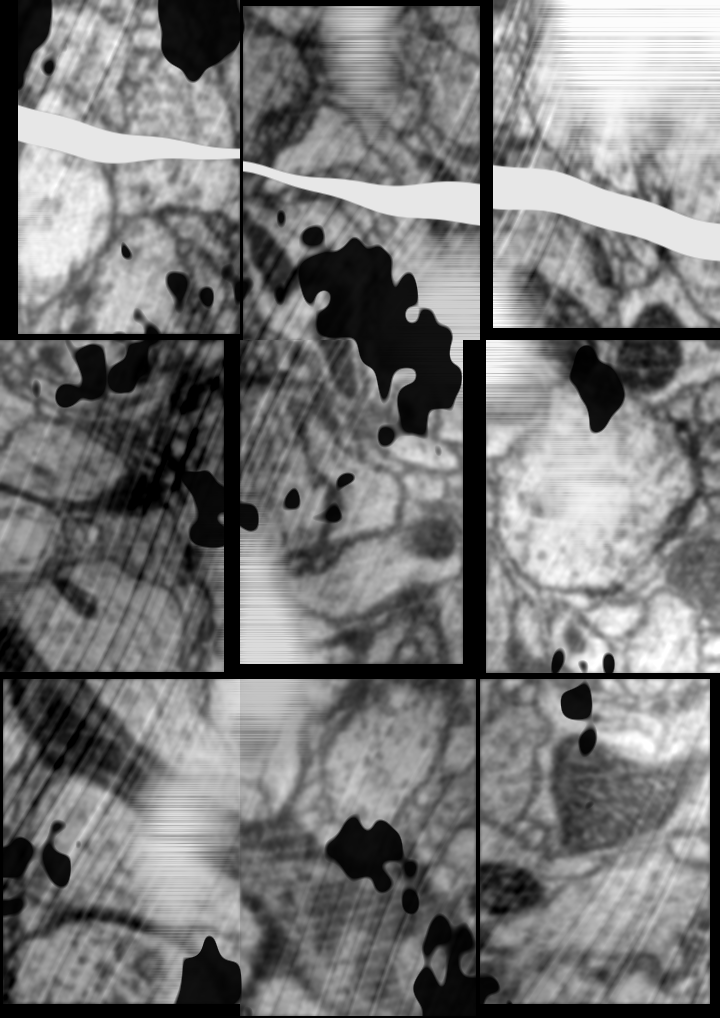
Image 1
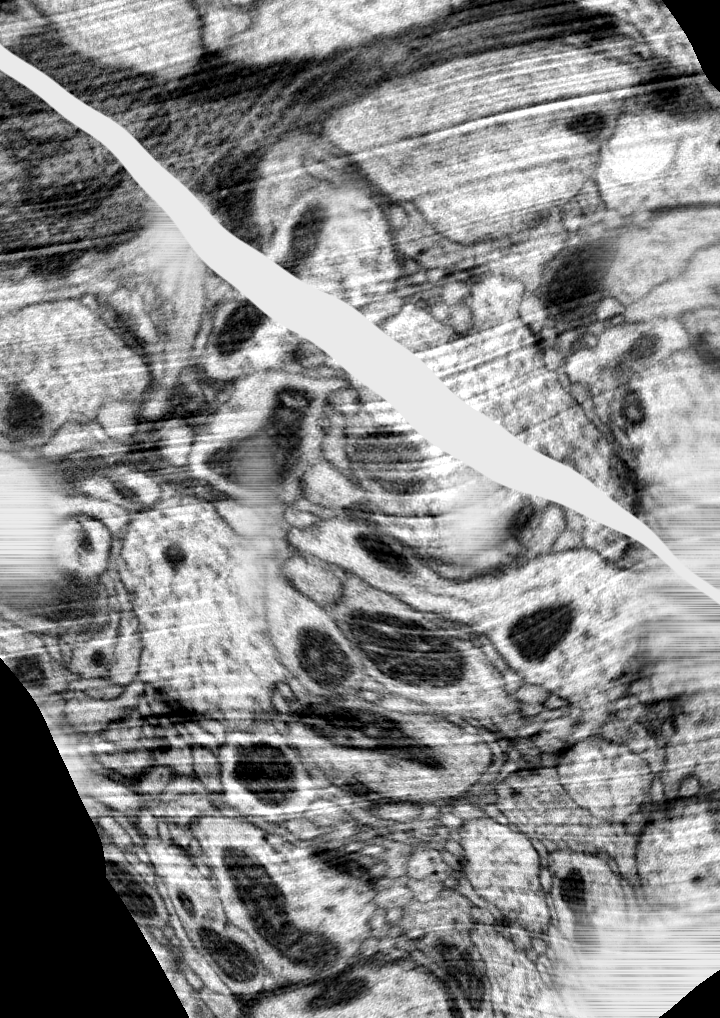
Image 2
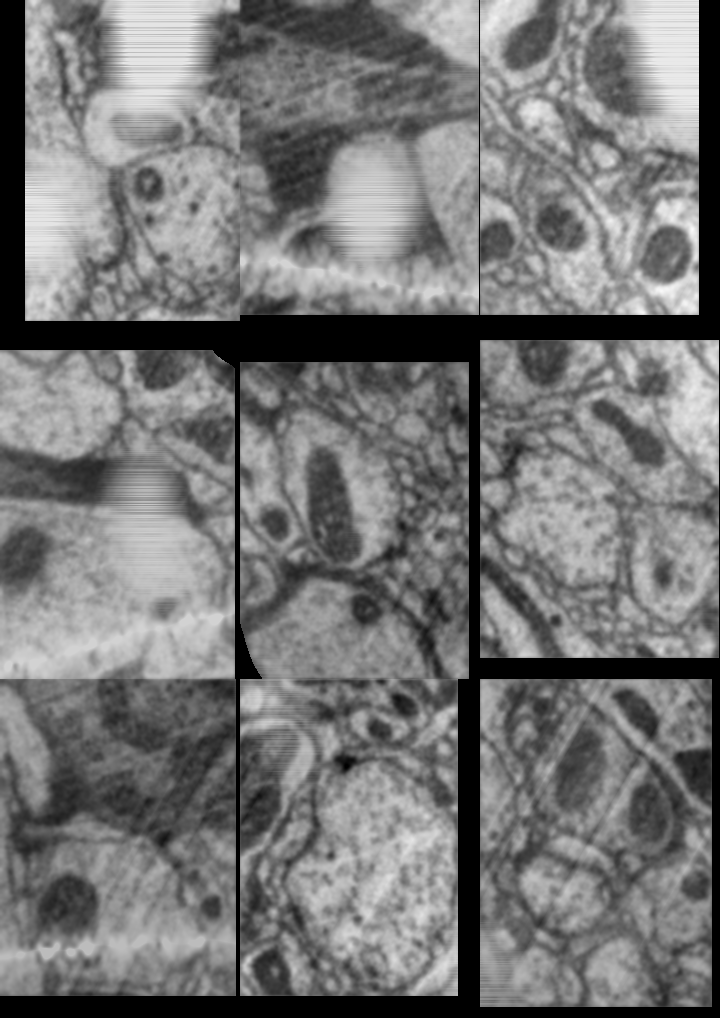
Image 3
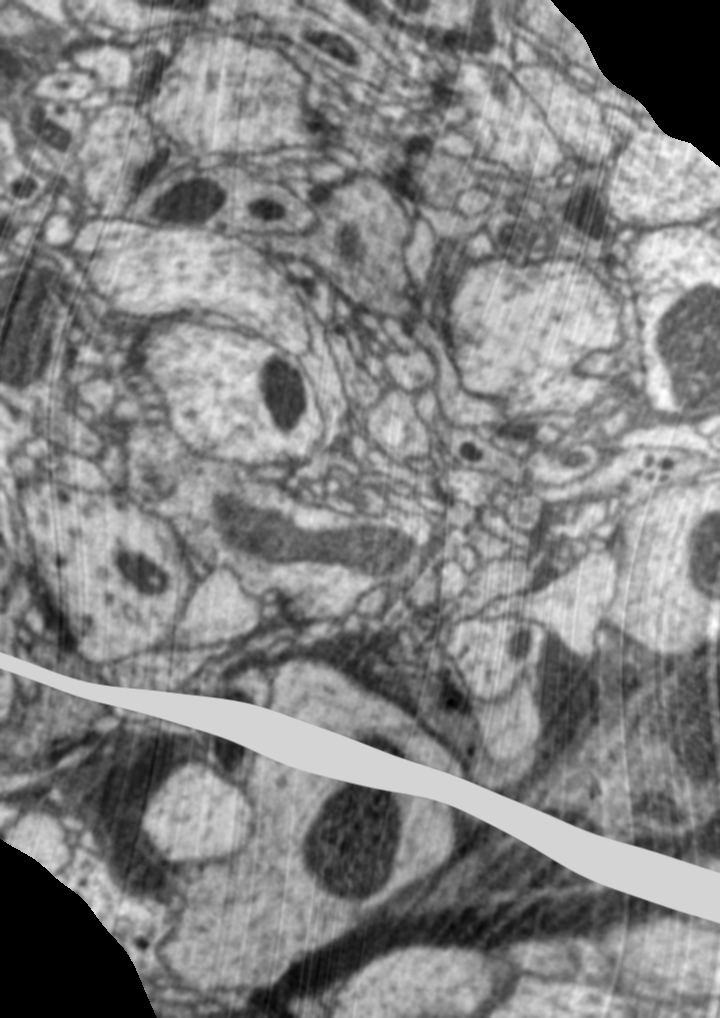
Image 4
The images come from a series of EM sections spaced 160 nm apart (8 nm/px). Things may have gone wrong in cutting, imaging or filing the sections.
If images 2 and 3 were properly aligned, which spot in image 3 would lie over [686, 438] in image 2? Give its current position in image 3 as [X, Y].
[188, 221]

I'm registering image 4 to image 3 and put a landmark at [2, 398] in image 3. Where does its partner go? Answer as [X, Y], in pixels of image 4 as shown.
[436, 989]

